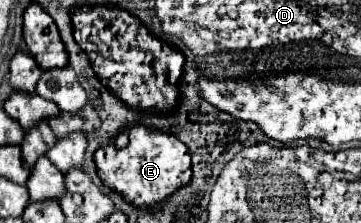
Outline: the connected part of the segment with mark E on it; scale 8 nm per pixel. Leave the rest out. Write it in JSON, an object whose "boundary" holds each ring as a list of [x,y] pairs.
{"boundary":[[[144,124],[128,126],[128,146],[116,148],[114,138],[110,144],[100,146],[94,154],[98,176],[106,186],[126,194],[128,202],[138,202],[138,206],[148,206],[150,202],[164,202],[180,186],[190,182],[190,154],[184,142],[168,132],[146,128]]]}

